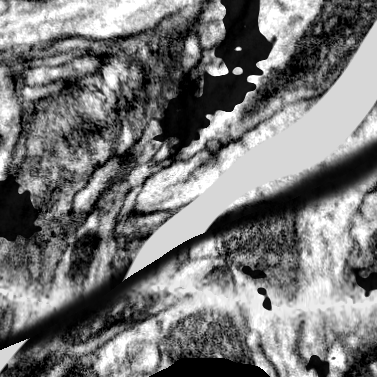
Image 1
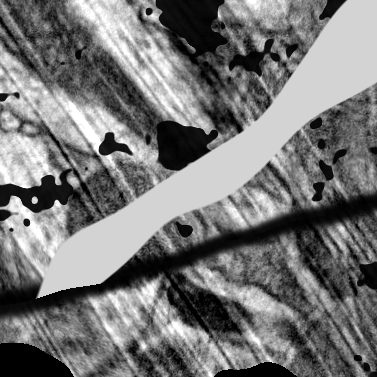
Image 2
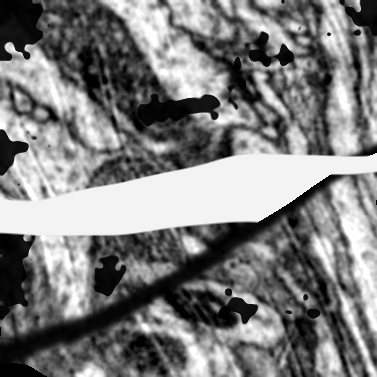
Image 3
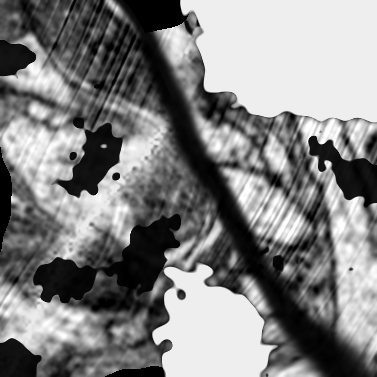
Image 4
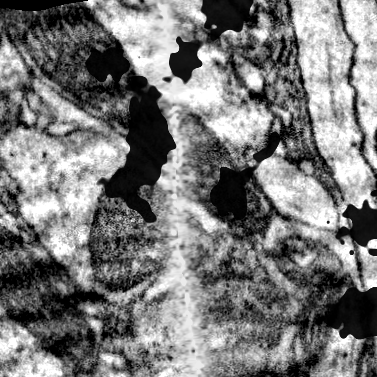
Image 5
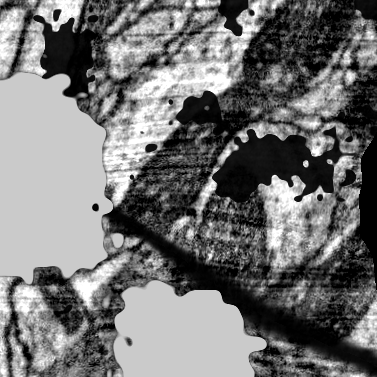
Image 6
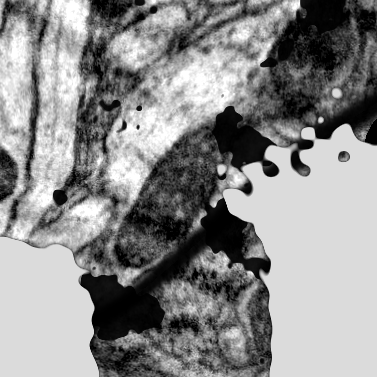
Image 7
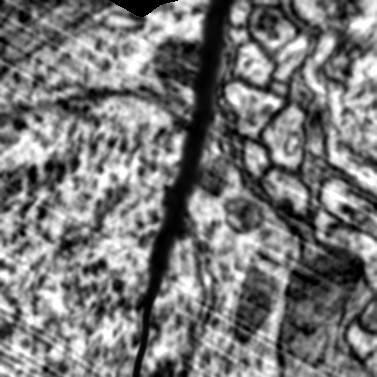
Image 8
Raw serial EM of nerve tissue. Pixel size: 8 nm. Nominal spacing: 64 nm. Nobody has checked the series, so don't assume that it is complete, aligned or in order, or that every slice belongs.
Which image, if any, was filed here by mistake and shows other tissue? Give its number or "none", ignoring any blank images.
8

